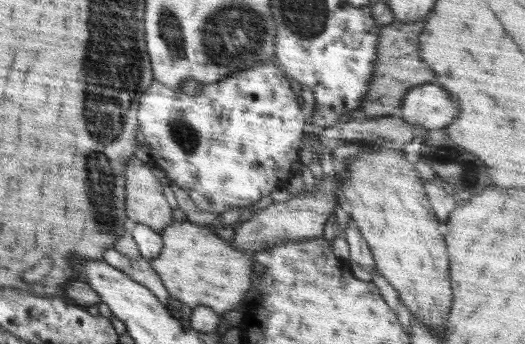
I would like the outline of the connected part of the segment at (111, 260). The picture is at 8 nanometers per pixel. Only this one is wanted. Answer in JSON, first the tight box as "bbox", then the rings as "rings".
{"bbox":[104,248,172,306],"rings":[[[110,248],[104,254],[104,261],[108,262],[109,265],[116,266],[117,269],[123,270],[129,277],[134,278],[137,282],[141,282],[141,285],[152,290],[153,295],[165,306],[172,305],[169,292],[161,282],[161,277],[153,270],[151,261],[143,257],[131,260],[113,248]]]}

